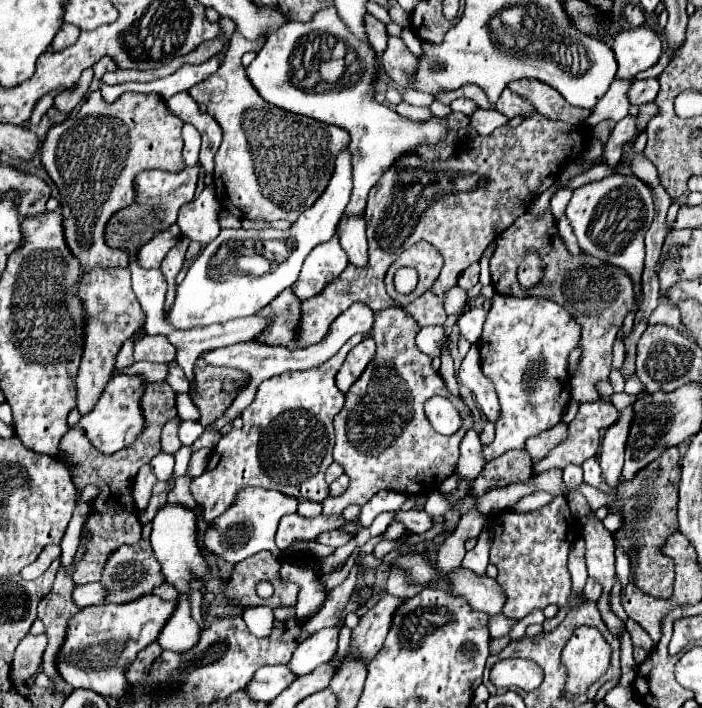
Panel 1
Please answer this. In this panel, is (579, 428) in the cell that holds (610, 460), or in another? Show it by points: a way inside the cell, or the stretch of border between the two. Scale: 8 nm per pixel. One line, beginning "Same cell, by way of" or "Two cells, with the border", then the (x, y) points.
Two cells, with the border (599, 453), (600, 445), (604, 438), (604, 431), (607, 431), (617, 422), (620, 411)

